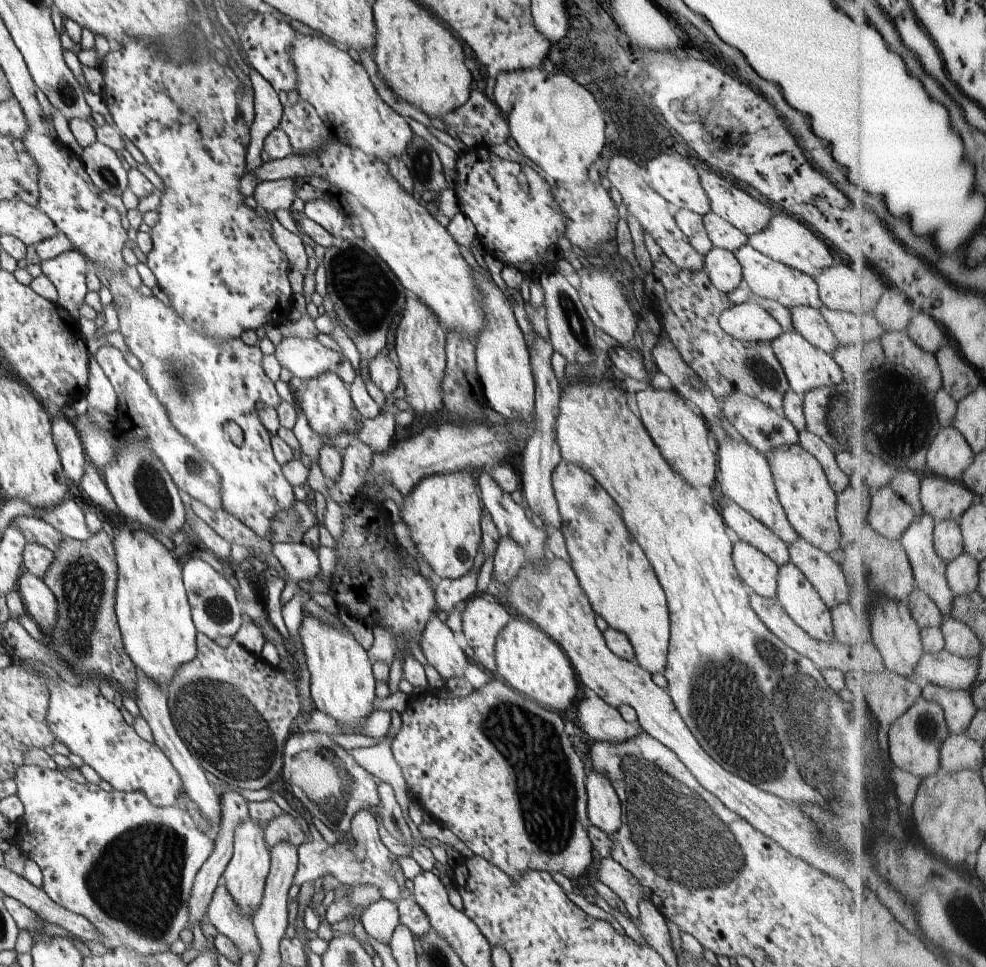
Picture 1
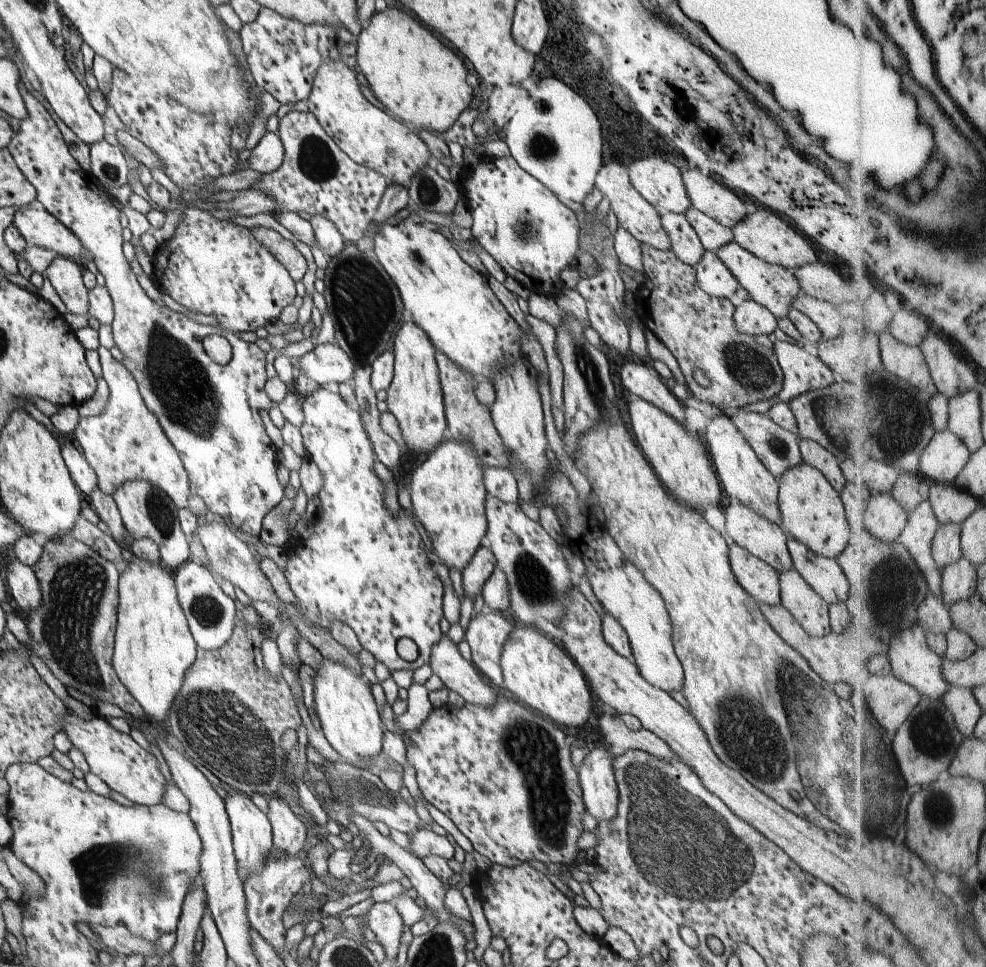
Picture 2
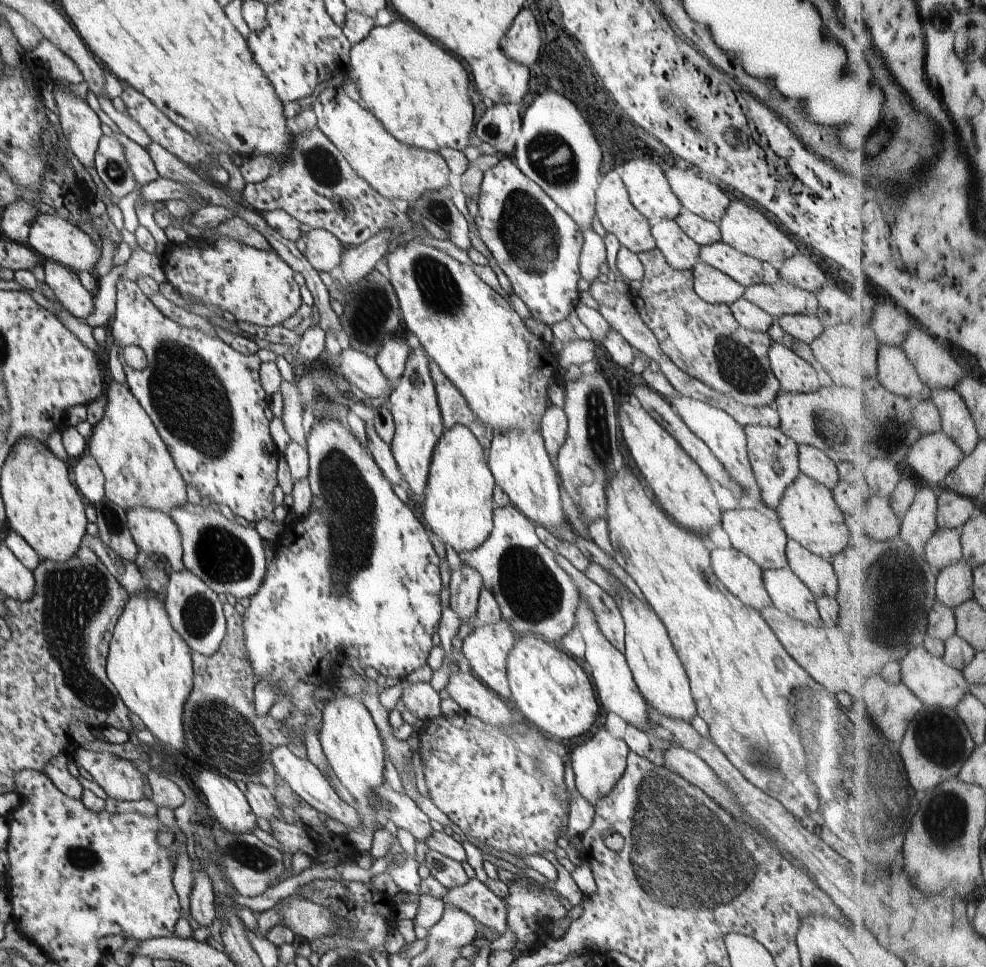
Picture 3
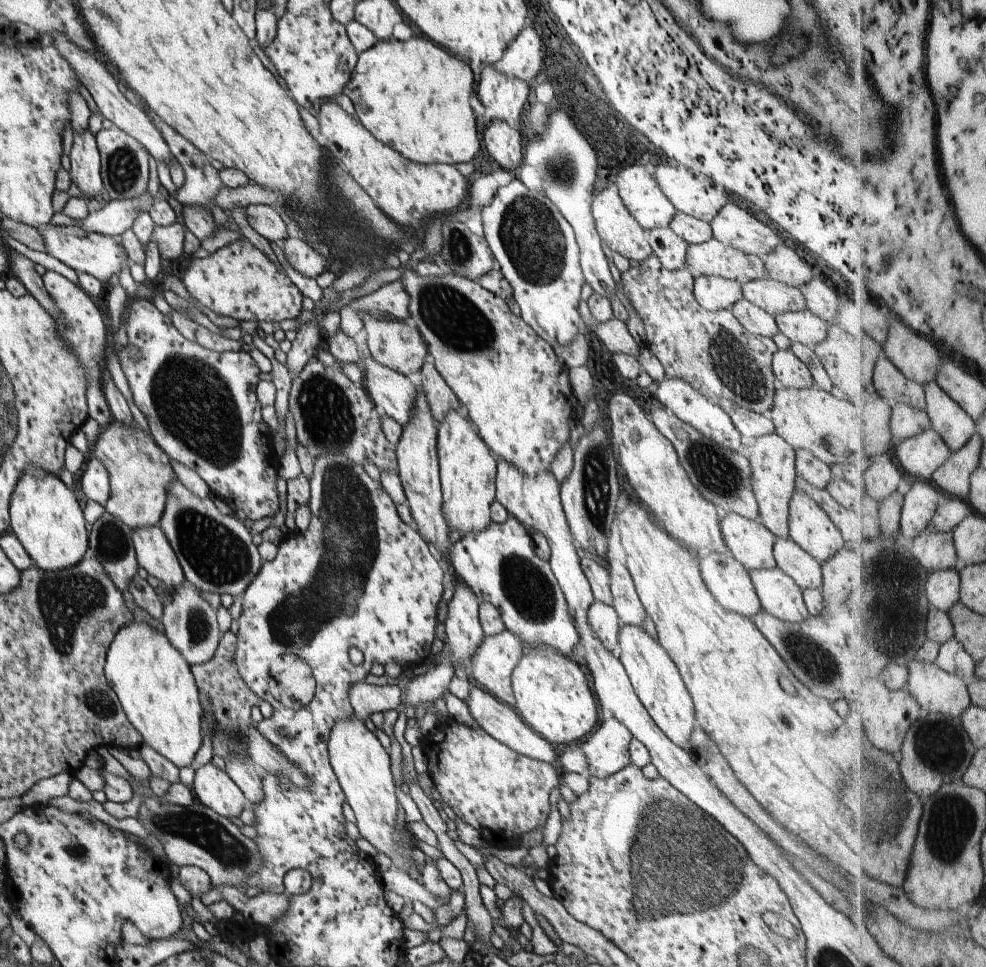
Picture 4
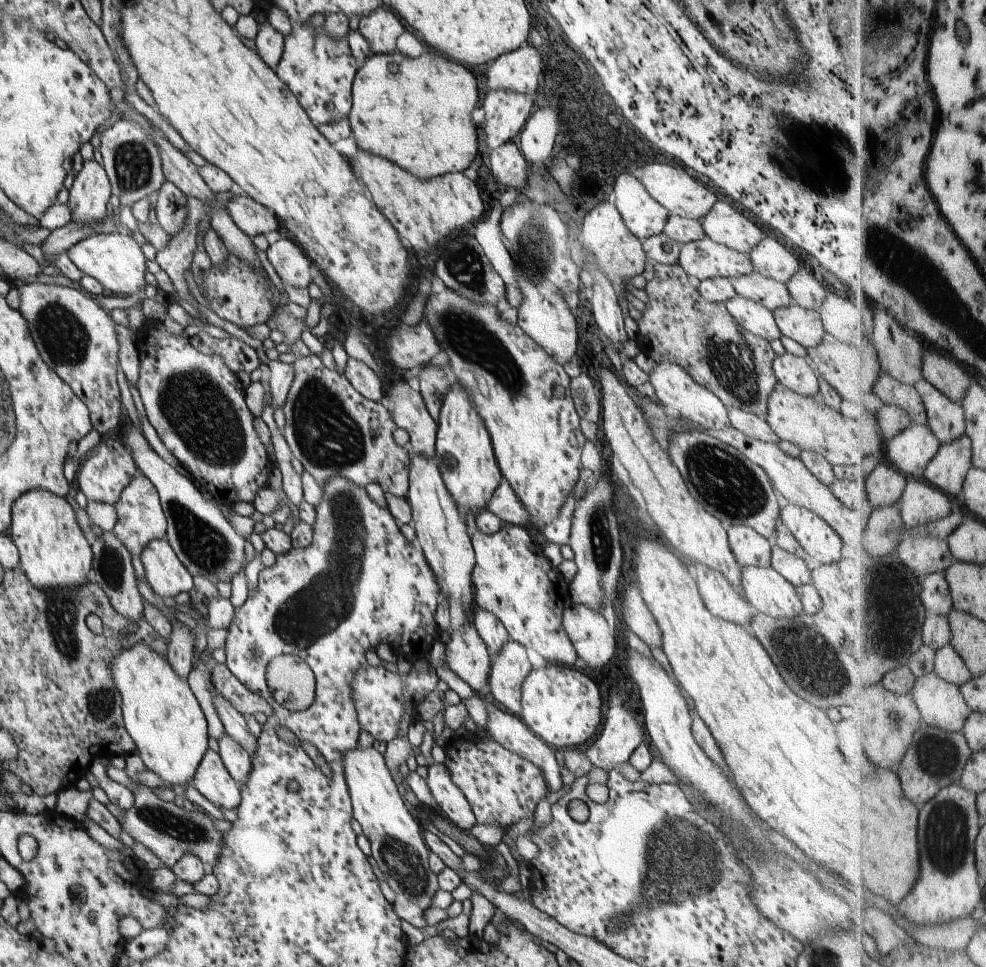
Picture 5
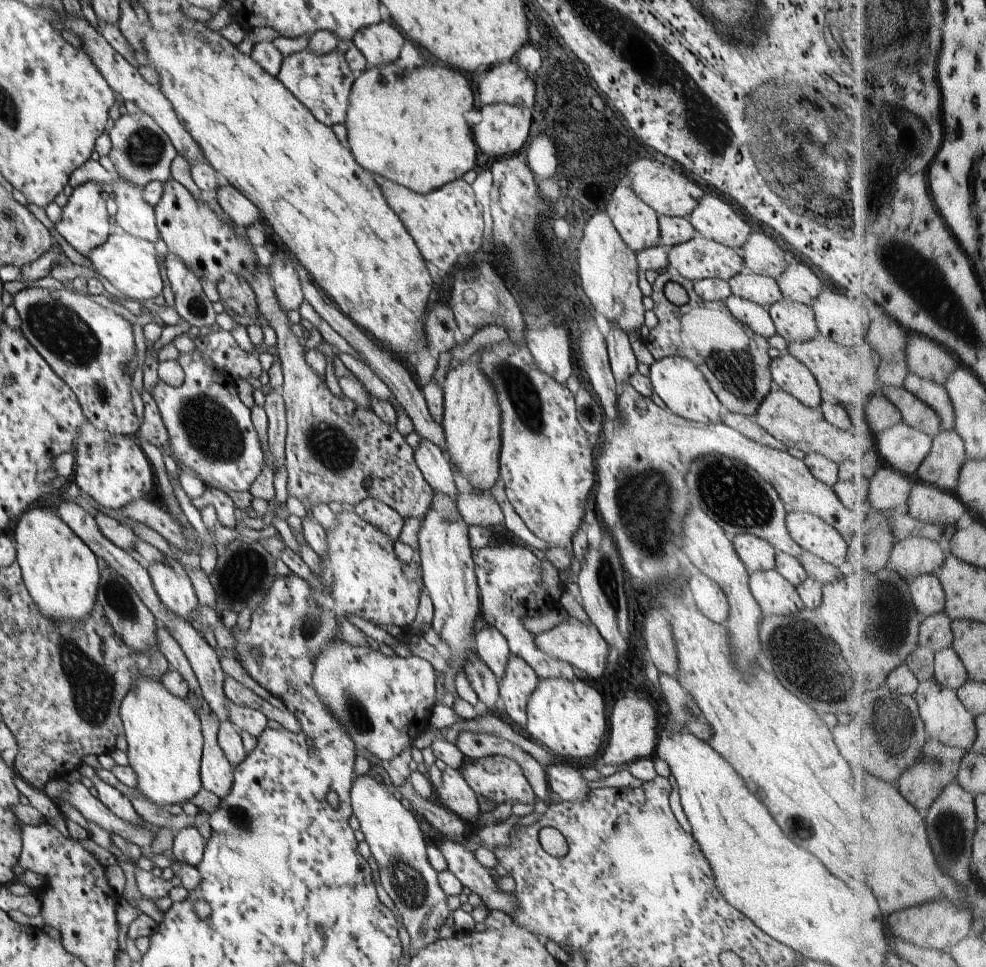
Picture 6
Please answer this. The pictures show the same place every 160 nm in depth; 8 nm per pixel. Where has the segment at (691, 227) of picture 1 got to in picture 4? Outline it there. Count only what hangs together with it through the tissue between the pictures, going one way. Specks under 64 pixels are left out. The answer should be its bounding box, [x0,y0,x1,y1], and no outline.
[647,226,689,271]

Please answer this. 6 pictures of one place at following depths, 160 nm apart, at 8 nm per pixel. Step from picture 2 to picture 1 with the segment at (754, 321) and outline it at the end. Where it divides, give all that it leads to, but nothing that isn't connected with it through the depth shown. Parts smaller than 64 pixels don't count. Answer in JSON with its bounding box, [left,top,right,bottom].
[719,299,782,342]

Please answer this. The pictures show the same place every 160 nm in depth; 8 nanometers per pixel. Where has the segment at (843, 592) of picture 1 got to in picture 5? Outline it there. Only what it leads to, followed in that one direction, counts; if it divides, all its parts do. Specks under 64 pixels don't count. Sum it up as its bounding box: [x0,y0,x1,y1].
[771,544,812,587]

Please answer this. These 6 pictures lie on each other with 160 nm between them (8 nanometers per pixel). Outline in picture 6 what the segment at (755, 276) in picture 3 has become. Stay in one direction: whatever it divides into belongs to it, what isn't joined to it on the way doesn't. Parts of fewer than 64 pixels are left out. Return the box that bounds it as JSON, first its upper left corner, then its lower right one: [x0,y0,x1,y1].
[668,234,746,281]

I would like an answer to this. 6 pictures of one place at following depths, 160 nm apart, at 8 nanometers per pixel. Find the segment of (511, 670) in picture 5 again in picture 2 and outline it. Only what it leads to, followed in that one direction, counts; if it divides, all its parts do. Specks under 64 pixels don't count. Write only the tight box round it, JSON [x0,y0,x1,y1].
[464,610,514,688]

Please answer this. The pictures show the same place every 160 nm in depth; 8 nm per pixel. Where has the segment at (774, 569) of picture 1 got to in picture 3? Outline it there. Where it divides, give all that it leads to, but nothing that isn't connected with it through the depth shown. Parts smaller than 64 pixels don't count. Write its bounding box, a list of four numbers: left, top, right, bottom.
[711,547,772,612]

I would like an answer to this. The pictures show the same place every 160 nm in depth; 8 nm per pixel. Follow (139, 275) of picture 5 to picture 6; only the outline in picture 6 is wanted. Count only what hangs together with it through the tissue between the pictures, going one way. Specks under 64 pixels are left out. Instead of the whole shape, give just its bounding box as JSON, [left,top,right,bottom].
[88,233,163,300]

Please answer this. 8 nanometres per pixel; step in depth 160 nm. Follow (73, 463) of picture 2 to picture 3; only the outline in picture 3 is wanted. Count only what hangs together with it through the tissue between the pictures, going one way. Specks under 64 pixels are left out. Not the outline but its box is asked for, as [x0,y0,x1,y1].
[72,452,105,504]

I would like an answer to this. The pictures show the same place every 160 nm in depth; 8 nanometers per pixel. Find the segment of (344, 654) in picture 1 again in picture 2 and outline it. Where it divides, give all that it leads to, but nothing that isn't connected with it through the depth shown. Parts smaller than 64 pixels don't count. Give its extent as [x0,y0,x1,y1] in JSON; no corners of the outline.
[314,658,383,770]

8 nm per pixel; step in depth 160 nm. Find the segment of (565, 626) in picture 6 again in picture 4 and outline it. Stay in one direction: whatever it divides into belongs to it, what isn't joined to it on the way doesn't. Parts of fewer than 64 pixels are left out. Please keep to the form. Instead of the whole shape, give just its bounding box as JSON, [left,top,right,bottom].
[588,600,619,651]

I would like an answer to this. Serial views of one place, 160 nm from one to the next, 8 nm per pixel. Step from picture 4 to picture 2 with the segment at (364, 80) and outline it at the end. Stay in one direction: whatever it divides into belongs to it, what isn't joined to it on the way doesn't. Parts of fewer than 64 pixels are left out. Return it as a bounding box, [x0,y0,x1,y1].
[356,6,473,135]

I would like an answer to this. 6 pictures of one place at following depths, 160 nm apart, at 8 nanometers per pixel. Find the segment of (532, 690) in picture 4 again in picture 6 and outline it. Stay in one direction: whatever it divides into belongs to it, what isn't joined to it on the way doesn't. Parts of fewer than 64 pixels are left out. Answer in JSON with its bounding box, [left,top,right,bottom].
[524,677,606,759]

